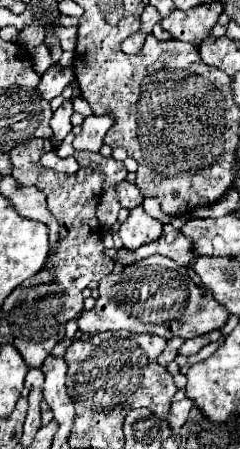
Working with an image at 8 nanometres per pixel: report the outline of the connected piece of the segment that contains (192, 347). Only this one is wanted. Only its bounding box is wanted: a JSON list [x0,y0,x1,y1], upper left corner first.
[178,331,220,355]

